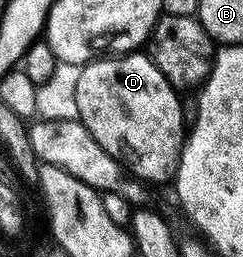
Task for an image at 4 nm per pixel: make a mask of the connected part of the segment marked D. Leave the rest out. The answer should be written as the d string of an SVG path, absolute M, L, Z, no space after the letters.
M125 52L119 56L97 57L81 69L76 85L79 121L114 160L128 172L148 184L171 183L176 177L180 153L184 150L186 129L183 124L181 95L162 76L160 69L144 52Z

